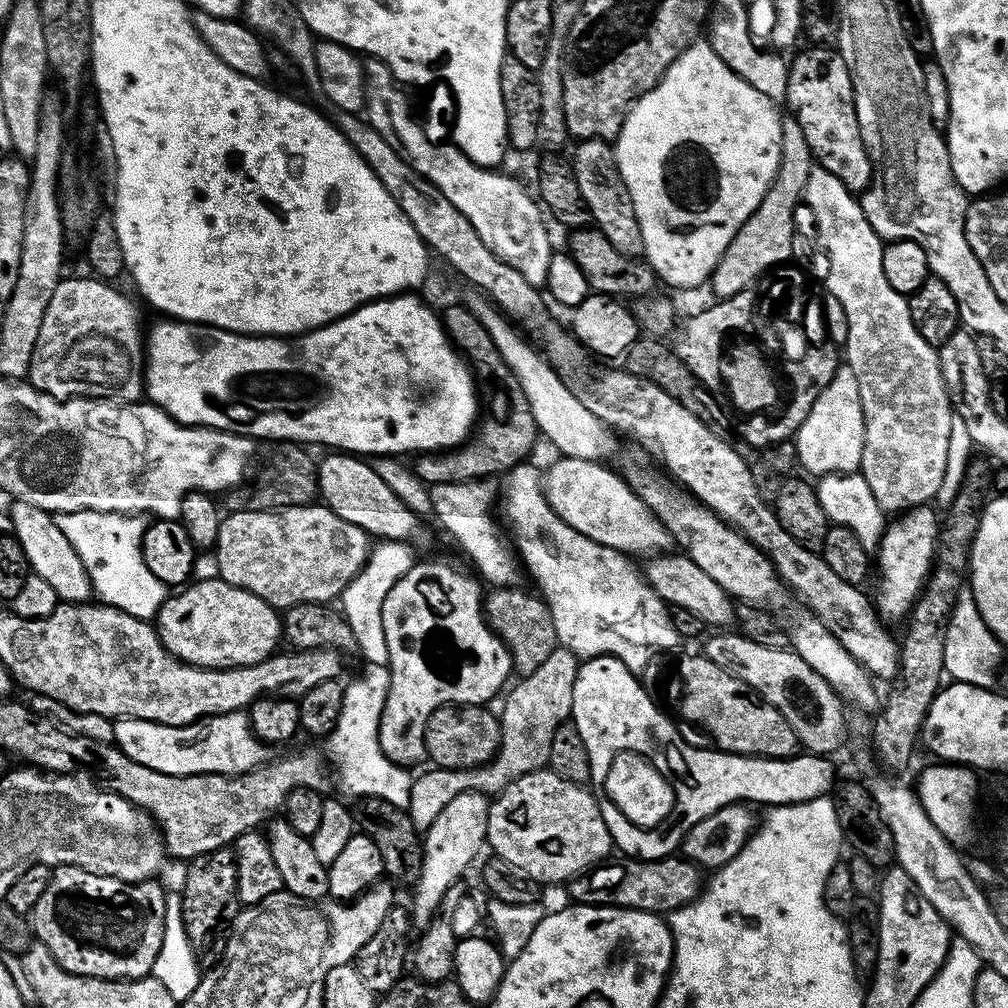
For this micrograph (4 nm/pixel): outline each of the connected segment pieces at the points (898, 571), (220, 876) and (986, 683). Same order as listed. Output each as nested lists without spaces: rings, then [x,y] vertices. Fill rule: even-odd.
[[[920,504],[901,513],[885,527],[876,551],[881,576],[879,591],[874,594],[877,611],[885,621],[905,619],[921,594],[934,564],[940,527],[940,516],[936,513],[937,509],[933,505]]]
[[[231,847],[219,848],[195,856],[187,861],[186,868],[188,873],[184,876],[181,898],[182,920],[197,963],[209,969],[219,964],[232,932],[232,923],[242,911],[236,889],[236,857]]]
[[[964,588],[955,602],[948,618],[943,650],[945,673],[957,683],[993,689],[997,684],[998,668],[1002,662],[1003,645],[986,626],[971,589]],[[951,675],[951,676],[950,676]]]

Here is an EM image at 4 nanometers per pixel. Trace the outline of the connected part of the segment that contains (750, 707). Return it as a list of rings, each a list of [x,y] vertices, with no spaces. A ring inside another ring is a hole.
[[[702,654],[688,656],[676,664],[672,680],[680,687],[680,716],[692,724],[701,724],[712,735],[711,743],[739,756],[766,756],[783,760],[797,755],[801,742],[782,713],[762,698],[746,682],[714,666]]]

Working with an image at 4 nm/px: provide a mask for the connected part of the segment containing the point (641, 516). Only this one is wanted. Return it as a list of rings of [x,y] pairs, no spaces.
[[[564,456],[558,459],[556,465],[548,472],[548,488],[546,499],[548,506],[556,515],[561,516],[568,525],[576,531],[577,537],[586,539],[592,544],[614,548],[625,554],[632,552],[670,552],[676,543],[671,534],[665,530],[664,524],[642,502],[635,489],[616,472],[607,468],[608,464],[599,460],[583,460],[578,457]]]

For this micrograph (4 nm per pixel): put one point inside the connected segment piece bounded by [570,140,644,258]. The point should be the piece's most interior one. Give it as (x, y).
(593, 163)

